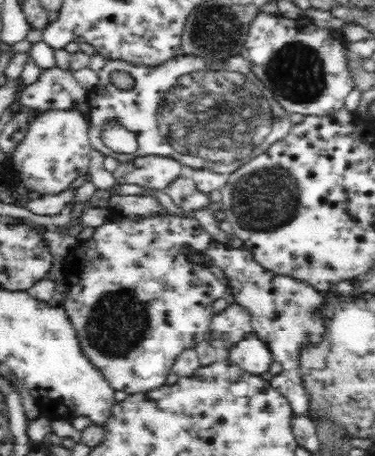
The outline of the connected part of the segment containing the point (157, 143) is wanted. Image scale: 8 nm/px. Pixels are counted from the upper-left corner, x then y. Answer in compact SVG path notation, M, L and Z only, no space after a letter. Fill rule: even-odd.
M184 55L170 59L160 67L144 67L122 60L107 60L104 67L97 72L98 83L89 93L89 142L94 151L99 151L105 156L110 155L119 163L132 161L136 157L161 155L178 160L188 171L212 170L228 175L238 167L242 167L240 163L244 163L244 159L252 159L264 153L272 143L284 139L293 125L287 115L288 112L280 106L275 95L264 85L264 82L256 79L256 75L250 71L250 62L242 57L230 57L224 63L224 67L208 67L204 59L186 59ZM118 70L124 70L134 78L135 83L131 89L120 90L112 83L110 75ZM109 120L120 121L128 131L136 134L137 150L134 153L116 153L102 141L102 125Z

